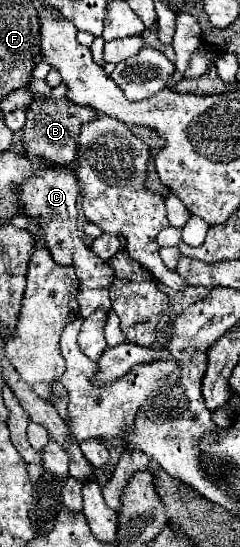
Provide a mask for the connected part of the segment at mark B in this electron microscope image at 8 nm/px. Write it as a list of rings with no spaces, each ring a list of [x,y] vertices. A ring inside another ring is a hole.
[[[39,96],[27,108],[27,122],[21,130],[23,152],[27,156],[37,156],[51,164],[73,164],[77,160],[77,136],[81,134],[83,124],[97,120],[97,116],[97,110],[81,108],[81,104],[65,100],[65,96],[59,100]]]

